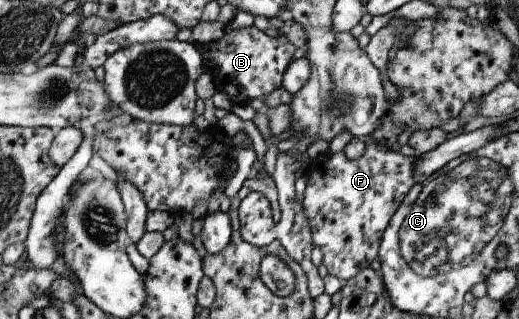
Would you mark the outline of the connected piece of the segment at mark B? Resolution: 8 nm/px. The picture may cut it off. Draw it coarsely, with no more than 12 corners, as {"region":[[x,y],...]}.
{"region":[[253,25],[197,47],[233,105],[280,87],[295,47]]}

